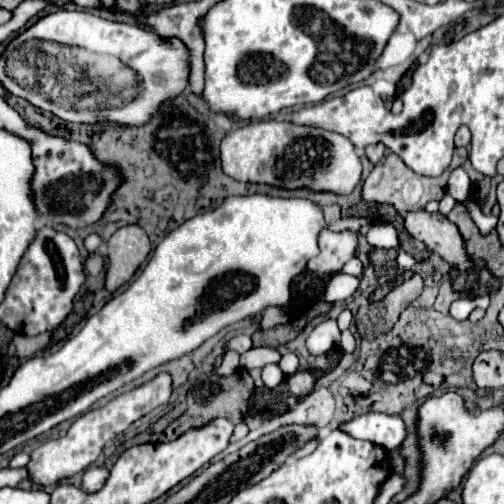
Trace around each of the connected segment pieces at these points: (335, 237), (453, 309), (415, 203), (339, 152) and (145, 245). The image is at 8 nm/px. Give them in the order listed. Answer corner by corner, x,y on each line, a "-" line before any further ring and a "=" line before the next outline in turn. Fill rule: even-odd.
322,229
318,243
320,243
320,255
310,259
308,269
320,271
320,273
334,273
354,257
358,237
352,231
334,233
330,229
=
482,295
482,297
460,297
460,299
456,299
452,305
450,305
450,315
454,317
454,319
458,319
458,321
464,321
464,319
468,319
468,315
470,315
470,311
472,309
476,309
476,307
488,307
488,295
=
458,147
454,151
454,159
452,159
452,165
446,169
446,173
442,173
440,177
432,179
432,177
422,177
422,175
416,175
412,169
408,169
402,159
394,153
390,153
384,163
382,163
382,175
378,175
378,167
372,169
372,173
366,177
364,185
362,185
362,199
368,201
368,203
388,203
392,205
402,217
406,215
406,211
416,211
416,209
424,209
424,205
432,199
440,201
446,193
446,181
448,181
448,175
452,173
452,169
456,167
462,167
466,161
466,149
464,147
=
250,121
230,131
220,143
222,171
248,183
268,183
282,189
310,187
314,191
332,191
336,195
350,193
362,173
354,145
332,131
300,127
290,121
=
128,225
108,239
108,271
106,289
114,293
132,279
140,263
150,253
150,241
142,227

